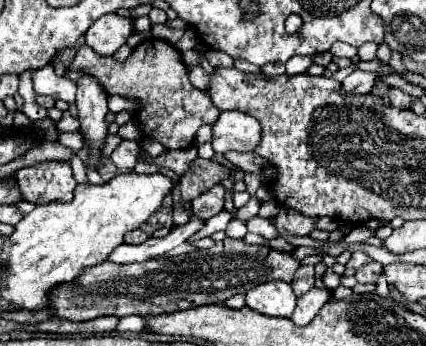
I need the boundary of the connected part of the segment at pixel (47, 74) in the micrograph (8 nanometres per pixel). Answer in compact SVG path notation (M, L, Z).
M46 65L34 73L34 91L38 95L50 95L54 99L62 99L68 105L72 105L76 95L76 83L56 75L54 67Z

